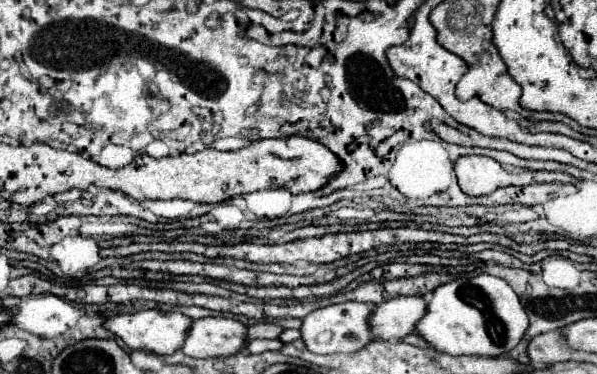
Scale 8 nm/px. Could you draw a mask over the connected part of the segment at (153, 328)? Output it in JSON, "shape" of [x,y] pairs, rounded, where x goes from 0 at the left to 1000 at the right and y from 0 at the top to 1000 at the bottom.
{"shape":[[[243,826],[243,832],[229,832],[219,842],[193,842],[193,848],[179,848],[173,858],[173,874],[186,890],[193,890],[199,906],[206,906],[206,917],[216,933],[240,933],[250,944],[263,944],[263,949],[286,949],[296,933],[303,933],[313,880],[320,869],[320,853],[303,842],[303,837],[290,837],[290,832],[266,832],[266,826]]]}

